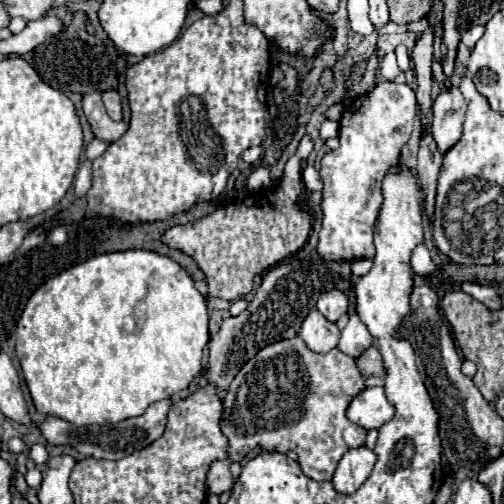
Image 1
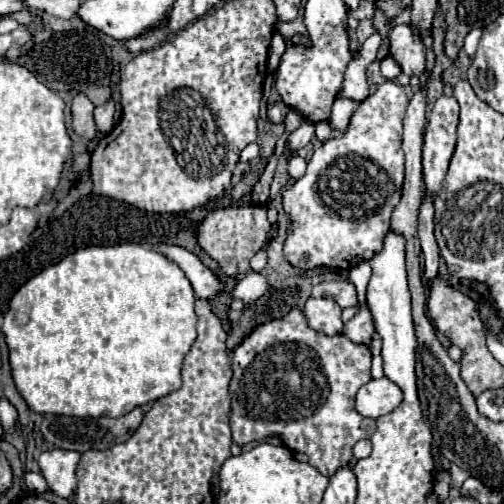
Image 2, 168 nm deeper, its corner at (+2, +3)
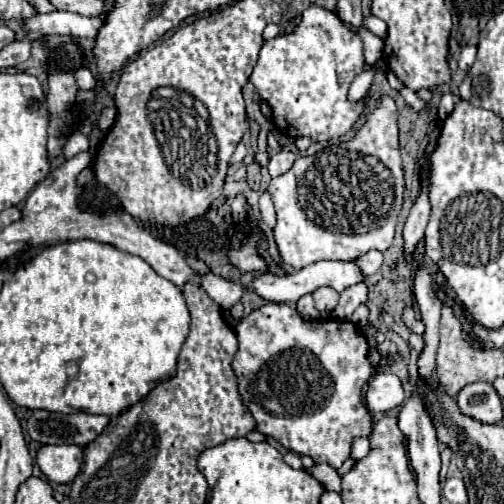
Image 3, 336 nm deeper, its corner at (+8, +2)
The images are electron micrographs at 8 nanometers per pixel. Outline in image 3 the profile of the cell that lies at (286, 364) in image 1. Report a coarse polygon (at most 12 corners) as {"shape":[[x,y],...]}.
{"shape":[[268,303],[236,325],[256,431],[338,469],[372,433],[368,343]]}

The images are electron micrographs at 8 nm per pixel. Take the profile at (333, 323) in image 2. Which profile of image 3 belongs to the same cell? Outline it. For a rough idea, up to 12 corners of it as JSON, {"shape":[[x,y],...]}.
{"shape":[[330,287],[312,293],[318,319],[330,319],[338,293]]}

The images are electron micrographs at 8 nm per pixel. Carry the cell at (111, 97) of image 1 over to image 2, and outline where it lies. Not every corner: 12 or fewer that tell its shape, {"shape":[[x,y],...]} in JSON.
{"shape":[[114,102],[96,106],[96,128],[106,134],[114,128]]}

